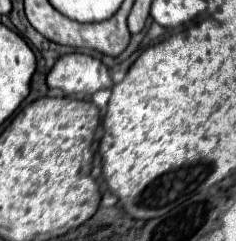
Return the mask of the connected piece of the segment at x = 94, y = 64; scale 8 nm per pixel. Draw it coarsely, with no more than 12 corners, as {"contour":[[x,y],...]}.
{"contour":[[83,53],[61,55],[47,87],[93,95],[111,85],[109,69]]}

